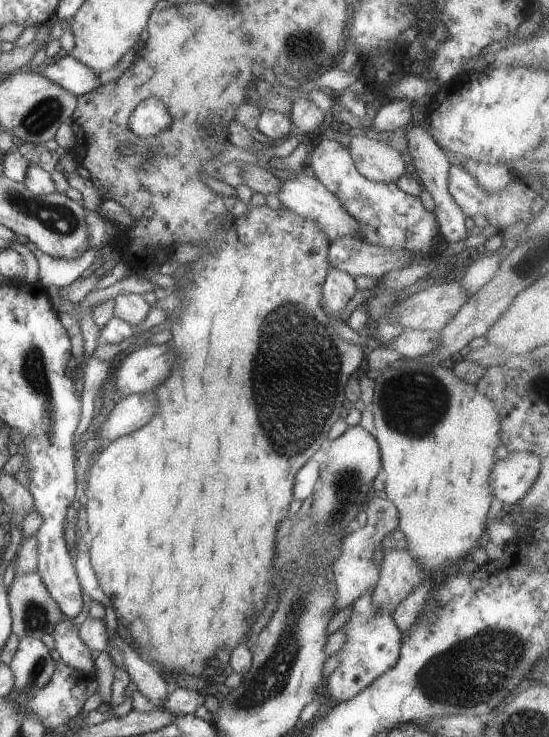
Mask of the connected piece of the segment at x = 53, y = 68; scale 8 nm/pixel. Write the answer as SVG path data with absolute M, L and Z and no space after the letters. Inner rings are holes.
M68 54L58 62L46 62L38 71L77 97L101 86L97 72Z

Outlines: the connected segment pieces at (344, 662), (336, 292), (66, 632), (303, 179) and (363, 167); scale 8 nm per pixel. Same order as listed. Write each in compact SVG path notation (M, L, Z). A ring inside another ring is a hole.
M369 591L365 595L361 595L359 599L356 599L354 603L353 615L350 621L346 623L344 627L347 629L347 642L339 650L339 665L326 676L325 684L328 698L334 703L340 701L347 701L353 696L356 696L361 690L367 688L367 686L376 680L379 676L382 676L387 670L390 670L399 659L399 650L401 647L402 631L396 626L391 614L382 613L378 611L375 606L372 606L371 594Z
M330 269L323 282L323 298L327 309L346 324L347 321L340 318L340 313L357 291L354 279L346 272Z
M64 616L55 626L52 635L55 640L55 648L60 654L60 662L79 673L92 675L92 680L96 680L95 654L83 644L77 628L78 626L72 624L69 618Z
M300 169L299 171L294 171L294 173L296 174L294 180L281 181L278 198L284 207L302 218L313 220L329 240L330 244L347 236L362 240L360 230L361 222L358 222L358 220L346 210L343 202L337 196L334 196L334 194L309 171Z
M353 135L349 138L350 151L358 172L374 182L395 183L406 174L402 155L386 140L378 141L368 136Z

